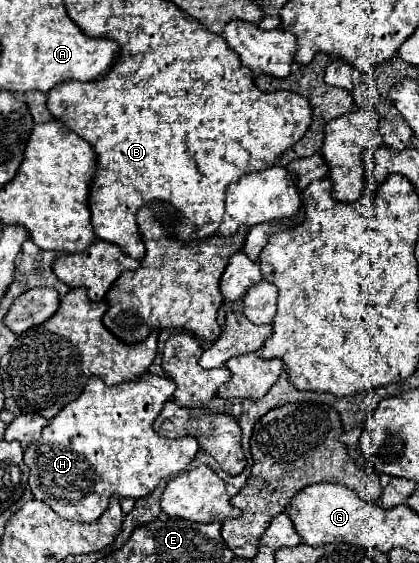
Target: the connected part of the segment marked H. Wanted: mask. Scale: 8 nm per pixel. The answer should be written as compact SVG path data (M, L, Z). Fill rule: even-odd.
M143 374L137 380L107 386L101 378L91 376L85 390L77 400L67 404L47 428L43 428L41 440L25 450L25 462L29 464L29 488L37 500L49 502L49 506L61 516L77 522L93 522L107 508L111 496L129 496L133 500L145 498L163 478L177 476L195 458L199 444L191 436L163 438L155 434L155 406L163 406L175 392L175 382L165 376Z

